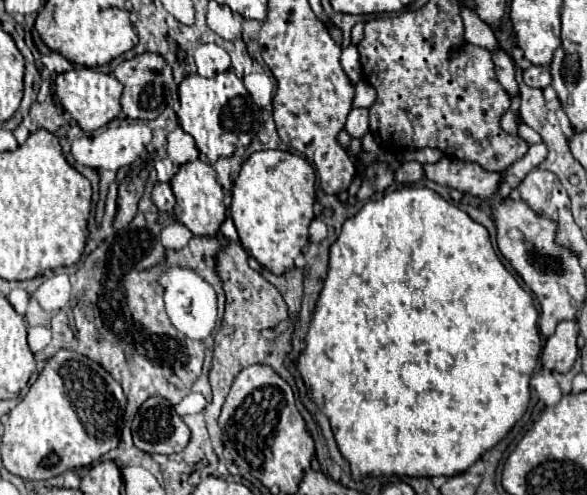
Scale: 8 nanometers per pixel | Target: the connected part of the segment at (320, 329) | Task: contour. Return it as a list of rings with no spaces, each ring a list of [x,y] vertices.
[[[403,187],[379,201],[369,201],[357,215],[343,223],[337,241],[331,245],[329,273],[319,295],[311,327],[307,333],[307,349],[301,353],[297,367],[311,399],[321,405],[329,417],[333,435],[341,455],[349,461],[353,479],[367,475],[397,477],[453,477],[465,473],[485,451],[495,447],[511,427],[523,417],[529,403],[529,381],[537,367],[541,339],[537,329],[537,309],[531,295],[517,283],[495,255],[489,231],[475,223],[465,211],[447,203],[439,193],[427,187]]]

